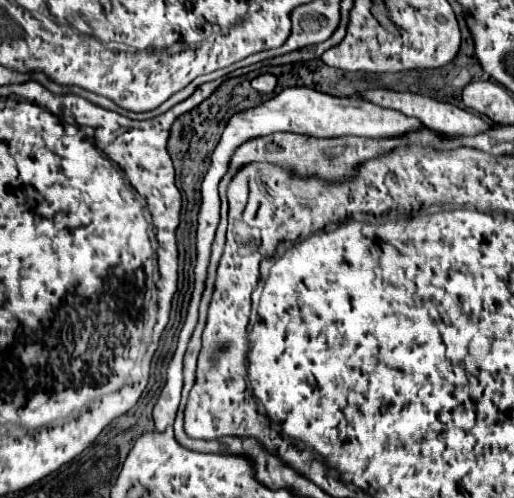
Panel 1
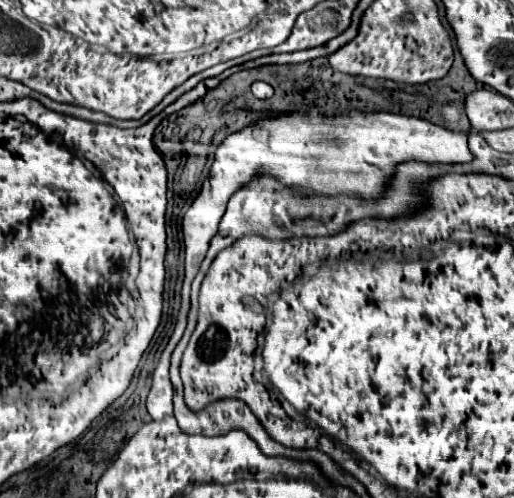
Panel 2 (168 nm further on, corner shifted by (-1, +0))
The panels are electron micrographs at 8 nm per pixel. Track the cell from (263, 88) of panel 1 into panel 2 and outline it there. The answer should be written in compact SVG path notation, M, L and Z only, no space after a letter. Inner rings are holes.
M256 81L256 83L252 85L252 93L254 93L254 97L258 97L258 99L270 99L270 97L274 95L274 89L272 89L268 83L264 83L264 81Z

